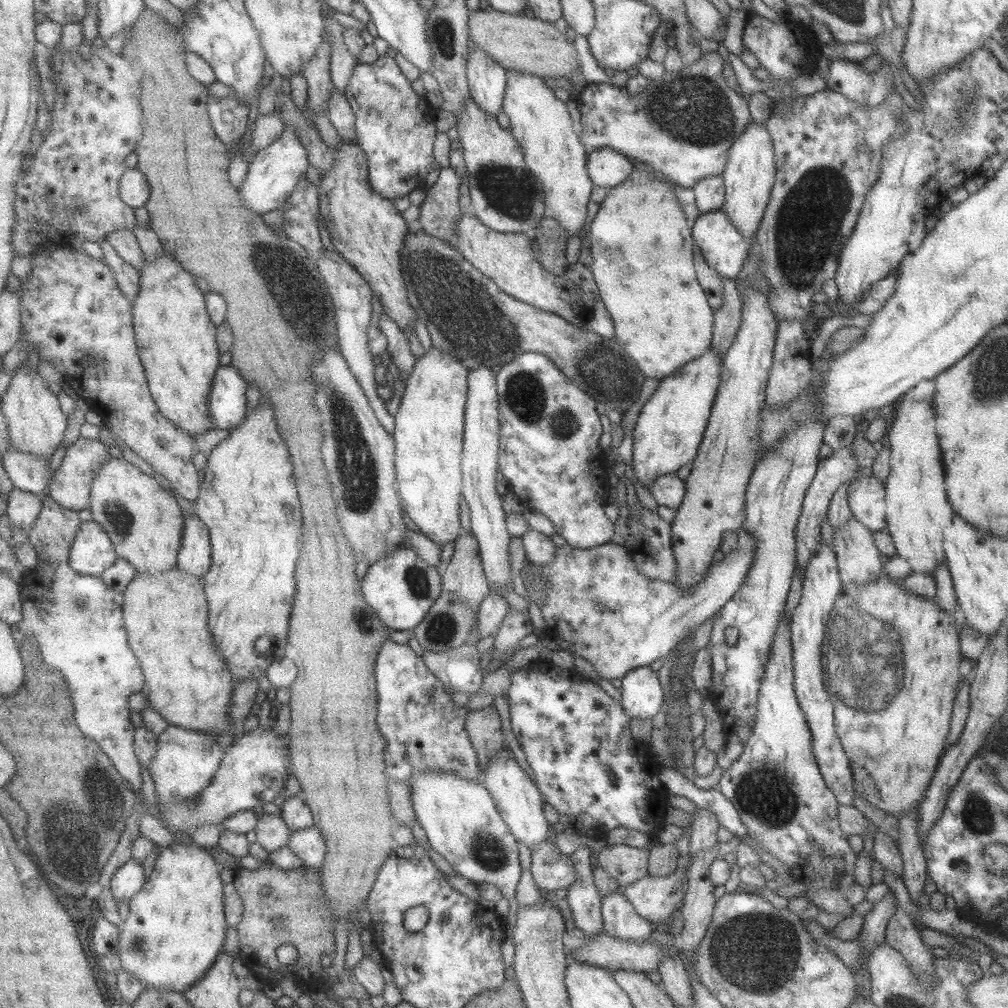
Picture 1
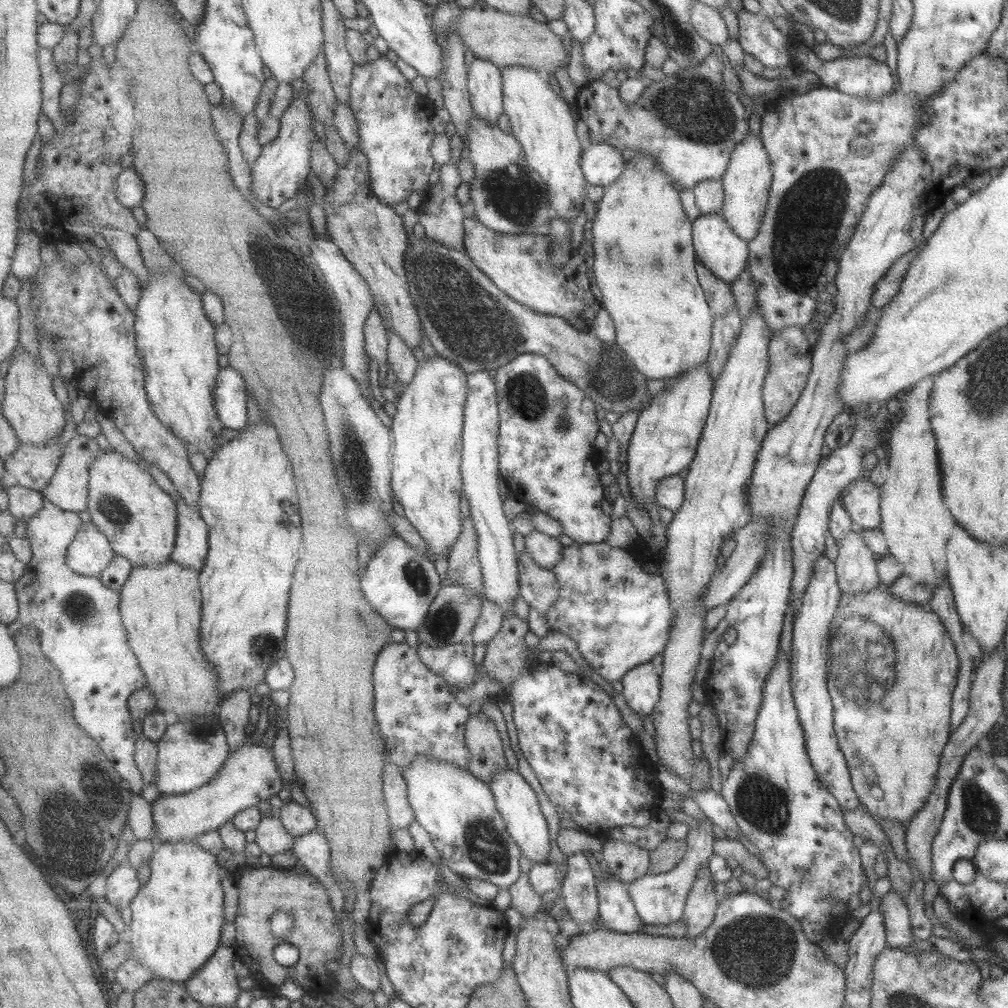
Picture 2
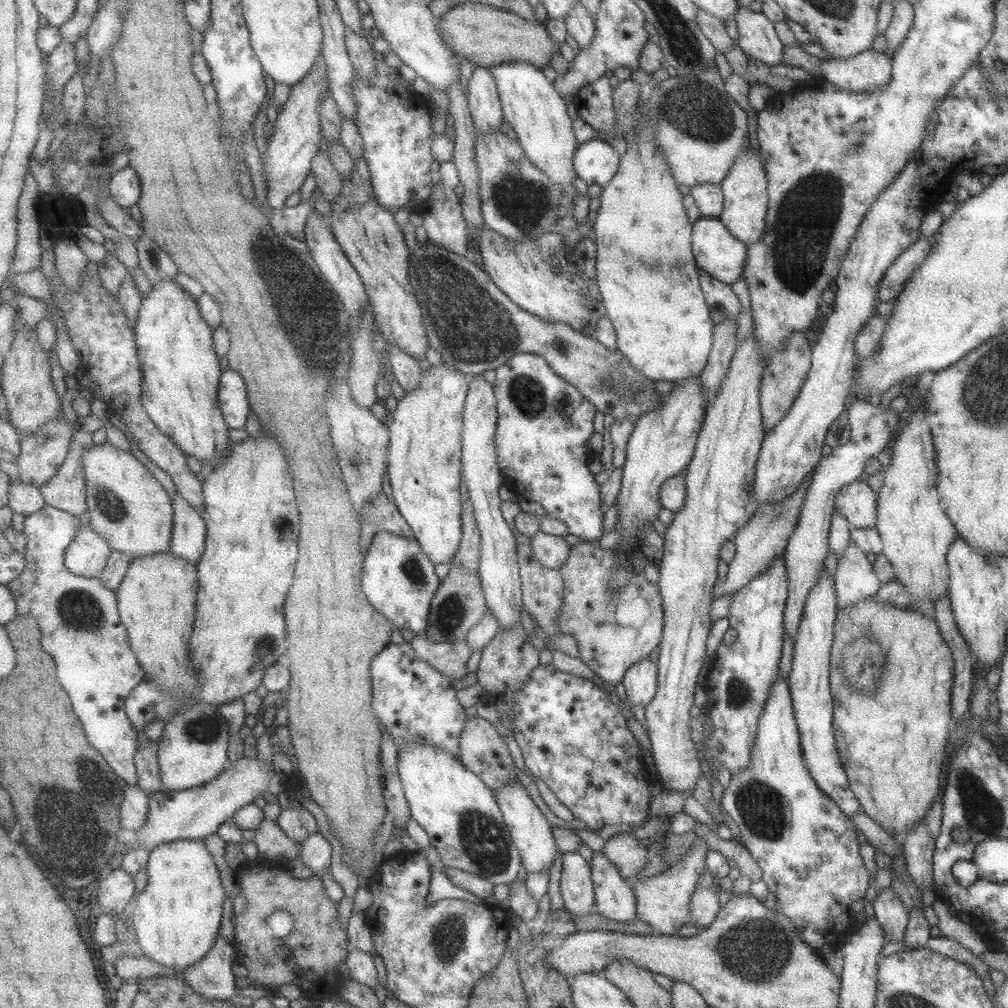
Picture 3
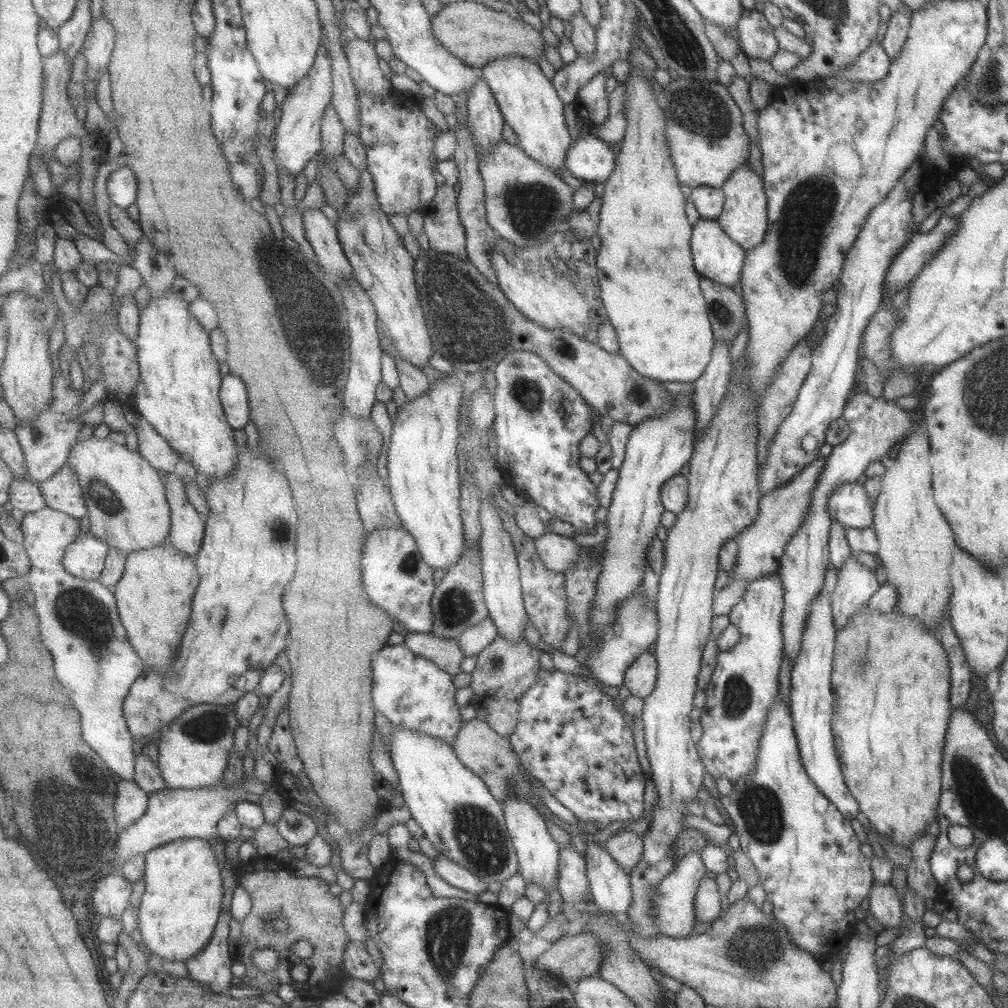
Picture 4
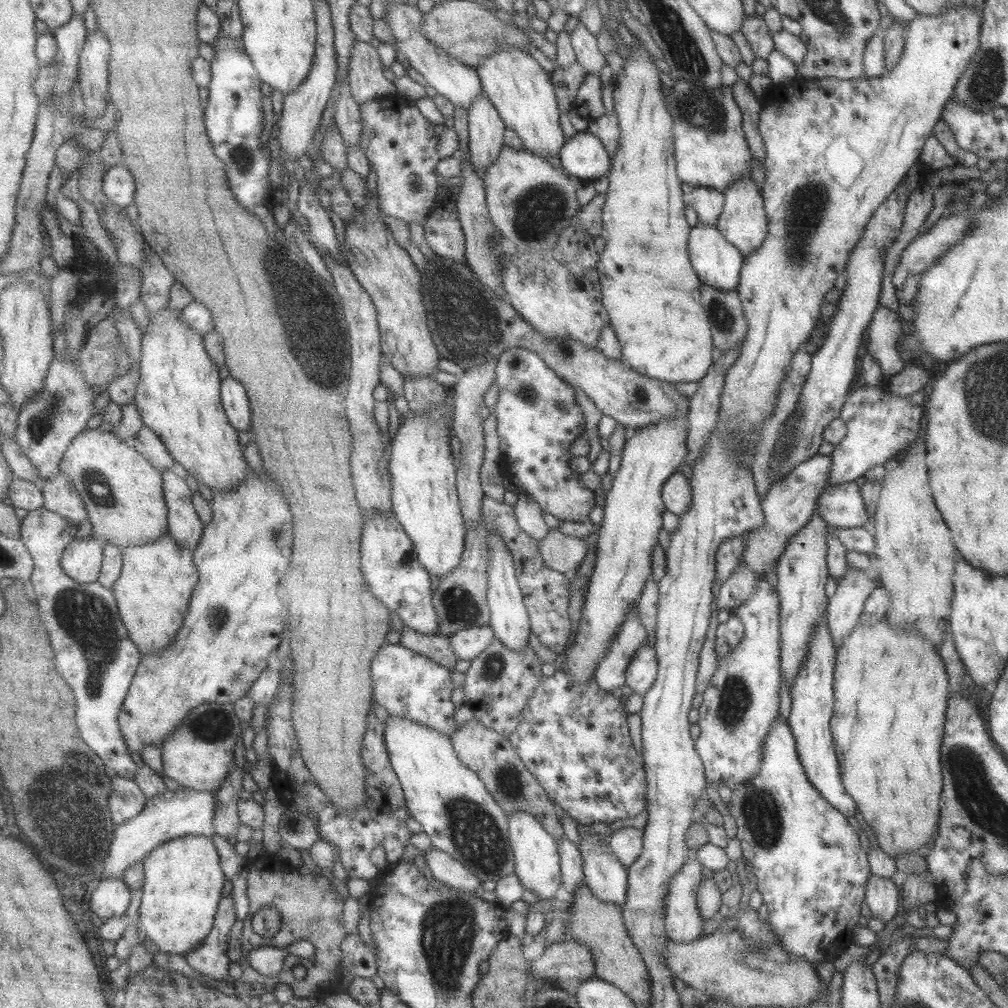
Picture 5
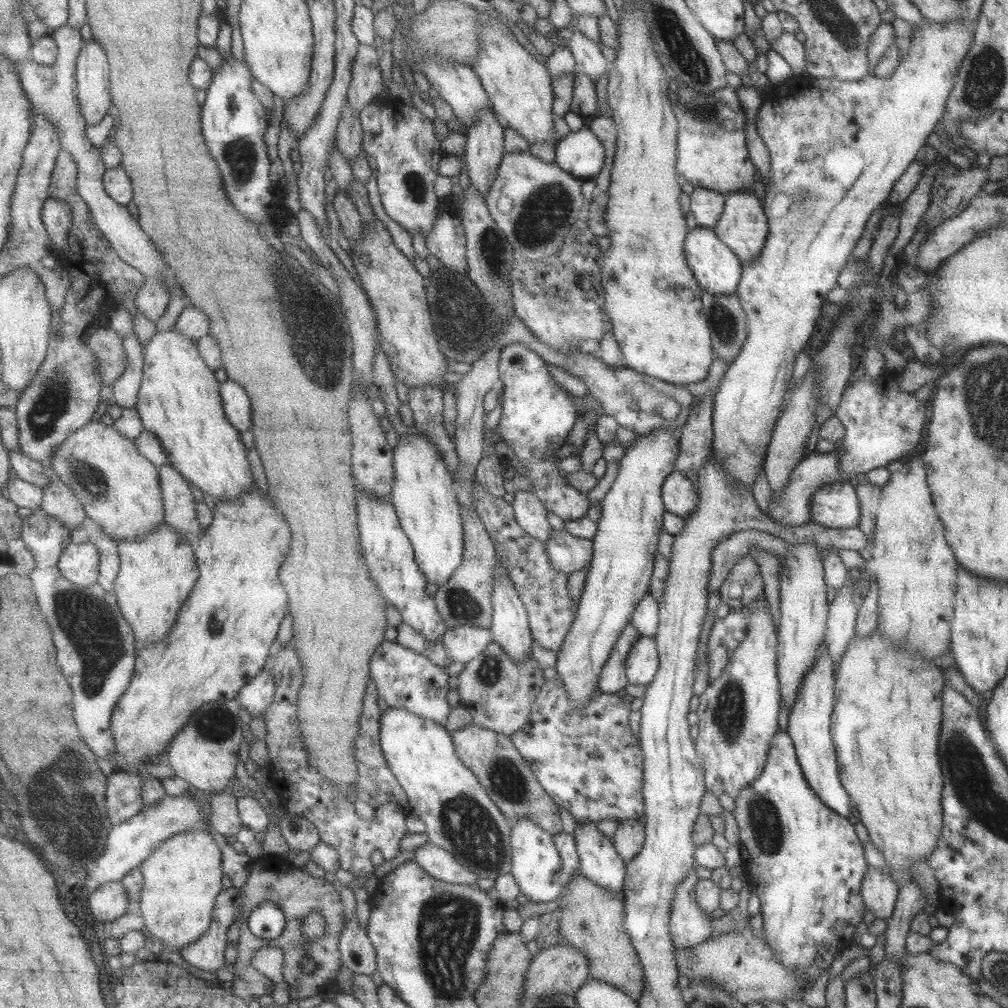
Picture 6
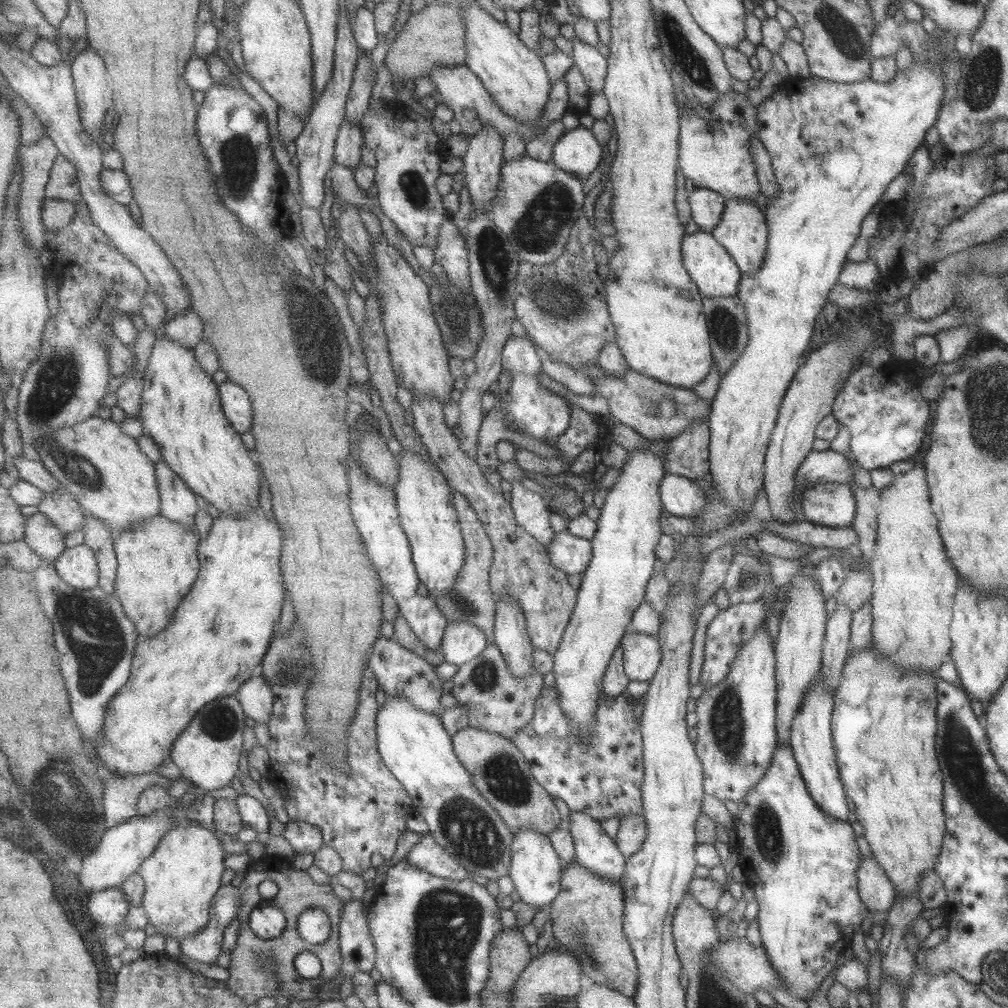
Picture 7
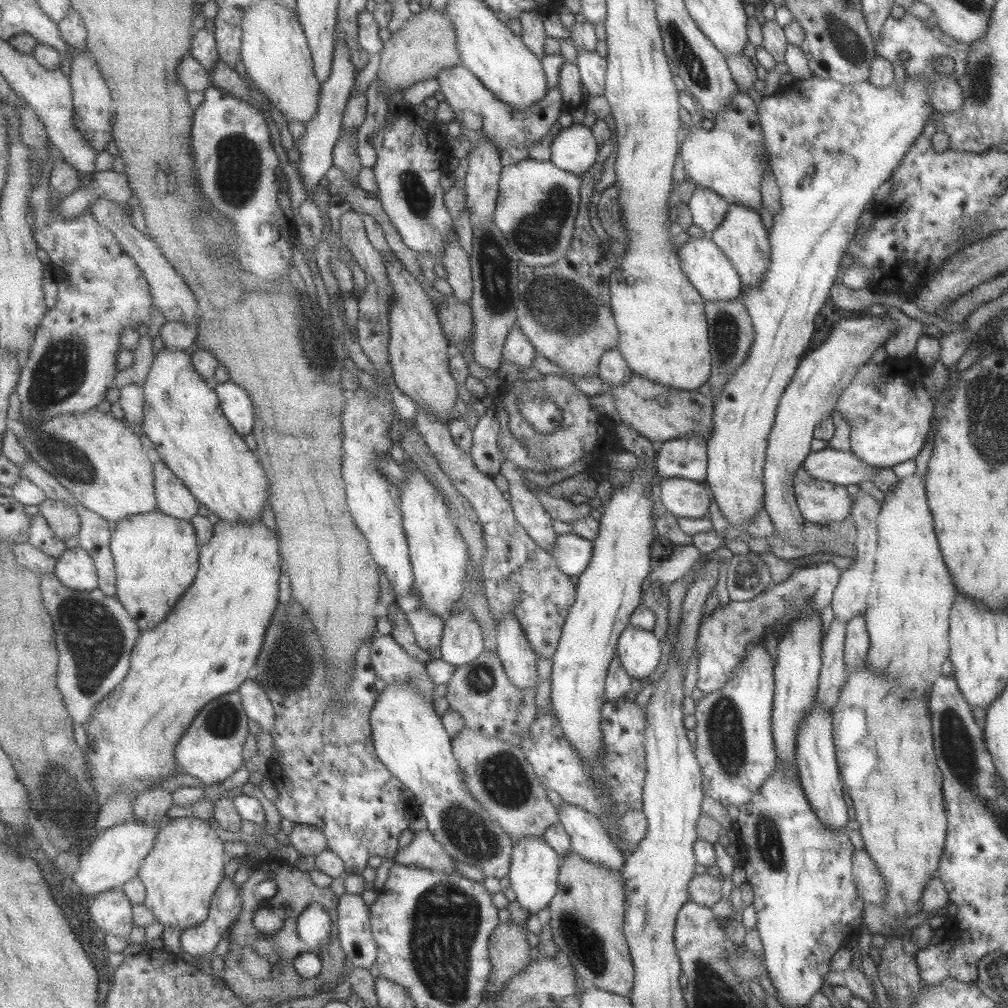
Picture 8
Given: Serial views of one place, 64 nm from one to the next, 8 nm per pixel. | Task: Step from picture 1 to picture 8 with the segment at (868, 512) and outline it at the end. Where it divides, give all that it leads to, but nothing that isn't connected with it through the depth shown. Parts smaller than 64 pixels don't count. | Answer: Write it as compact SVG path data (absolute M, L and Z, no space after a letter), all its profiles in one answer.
M804 464L794 476L794 495L805 521L824 525L844 521L851 516L854 501L848 488L812 478L804 470Z

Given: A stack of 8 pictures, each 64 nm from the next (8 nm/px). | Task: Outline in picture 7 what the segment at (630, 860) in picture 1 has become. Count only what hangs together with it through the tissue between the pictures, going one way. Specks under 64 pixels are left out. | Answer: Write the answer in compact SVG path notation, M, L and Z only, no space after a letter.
M628 814L620 820L615 838L617 848L628 859L640 851L647 836L647 824L644 816Z

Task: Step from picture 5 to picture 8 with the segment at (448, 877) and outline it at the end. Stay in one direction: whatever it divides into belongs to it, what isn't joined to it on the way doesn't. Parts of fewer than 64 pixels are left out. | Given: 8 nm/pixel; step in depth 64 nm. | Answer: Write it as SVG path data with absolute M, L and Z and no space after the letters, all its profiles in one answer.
M428 828L416 831L416 836L409 846L403 848L395 858L395 866L416 865L438 872L458 872L456 860L446 851L444 844Z

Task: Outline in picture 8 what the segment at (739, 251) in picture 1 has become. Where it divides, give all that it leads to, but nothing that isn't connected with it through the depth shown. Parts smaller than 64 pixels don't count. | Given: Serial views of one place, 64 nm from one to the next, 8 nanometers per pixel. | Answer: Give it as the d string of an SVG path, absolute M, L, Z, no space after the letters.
M705 234L703 238L691 237L678 252L682 271L706 301L717 302L741 297L742 280L728 256L712 241L710 234Z

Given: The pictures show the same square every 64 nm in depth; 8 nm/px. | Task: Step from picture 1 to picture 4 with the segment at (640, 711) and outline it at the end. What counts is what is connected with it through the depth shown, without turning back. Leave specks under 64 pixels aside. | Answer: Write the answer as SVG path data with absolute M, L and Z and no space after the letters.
M646 650L628 667L624 684L631 695L646 699L652 694L657 680L657 658Z

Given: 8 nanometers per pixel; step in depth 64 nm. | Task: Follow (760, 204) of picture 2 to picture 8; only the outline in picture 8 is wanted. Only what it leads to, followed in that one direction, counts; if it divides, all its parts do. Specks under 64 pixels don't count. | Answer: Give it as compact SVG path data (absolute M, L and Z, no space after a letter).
M730 203L730 209L722 224L710 234L712 241L728 256L730 263L736 268L743 288L755 288L769 268L771 247L769 234L762 223L760 213L750 207Z

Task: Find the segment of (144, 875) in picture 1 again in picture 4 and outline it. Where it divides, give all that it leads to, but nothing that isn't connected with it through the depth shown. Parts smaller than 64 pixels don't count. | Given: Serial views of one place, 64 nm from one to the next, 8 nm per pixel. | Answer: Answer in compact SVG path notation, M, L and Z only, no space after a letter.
M113 872L102 878L94 891L94 905L101 917L122 919L134 894L134 883L128 877Z

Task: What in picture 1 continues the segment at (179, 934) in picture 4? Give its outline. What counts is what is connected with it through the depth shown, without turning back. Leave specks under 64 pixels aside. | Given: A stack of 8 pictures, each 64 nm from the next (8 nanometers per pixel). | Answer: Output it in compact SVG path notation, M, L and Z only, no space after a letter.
M172 844L160 847L161 858L156 864L156 871L150 874L140 894L130 902L129 918L122 923L122 938L119 946L122 967L134 978L140 978L147 988L156 990L176 990L186 993L196 982L200 982L208 970L216 964L224 952L228 940L225 886L223 868L209 850L198 844Z

